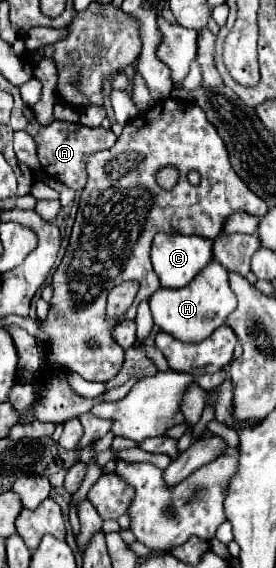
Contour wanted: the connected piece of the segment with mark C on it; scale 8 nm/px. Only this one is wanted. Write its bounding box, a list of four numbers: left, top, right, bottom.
[151,233,213,287]

